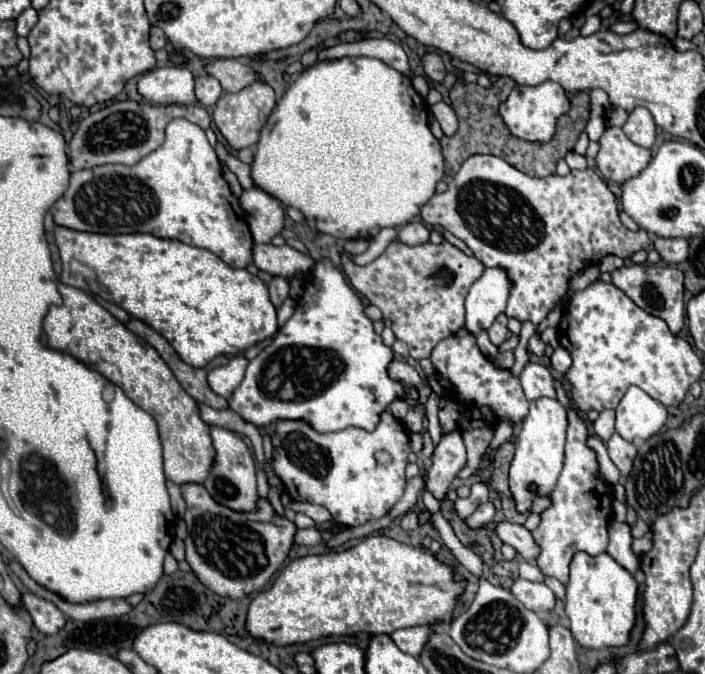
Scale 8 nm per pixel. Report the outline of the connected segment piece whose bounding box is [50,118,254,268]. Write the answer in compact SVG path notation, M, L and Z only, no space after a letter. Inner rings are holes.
M176 118L166 126L166 142L142 158L134 166L104 164L88 170L72 172L70 186L64 196L50 208L54 222L82 232L98 234L130 234L146 232L158 238L180 240L190 246L206 248L220 256L232 268L246 268L252 264L252 234L246 224L246 212L240 208L238 198L232 194L228 182L222 176L220 160L210 146L204 130L186 118Z

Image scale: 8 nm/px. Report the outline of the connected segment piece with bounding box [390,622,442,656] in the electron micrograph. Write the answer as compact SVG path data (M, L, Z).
M436 622L436 624L424 624L424 626L414 626L414 628L404 628L404 630L396 630L392 632L392 640L396 642L396 646L406 652L406 654L412 654L412 656L420 656L420 652L424 650L424 644L428 644L428 636L436 630L436 626L442 624L442 622Z

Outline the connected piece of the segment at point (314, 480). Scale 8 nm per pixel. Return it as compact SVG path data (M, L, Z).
M388 410L380 414L380 422L372 432L366 432L362 428L344 428L338 432L320 434L304 420L278 420L272 434L272 466L284 482L290 498L324 506L332 514L332 520L342 526L360 526L368 520L386 516L388 510L402 498L406 486L404 470L410 454L408 442L410 438L406 428Z

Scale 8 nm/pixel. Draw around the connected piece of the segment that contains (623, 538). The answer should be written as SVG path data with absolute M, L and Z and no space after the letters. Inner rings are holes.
M610 520L608 525L608 548L606 552L628 572L636 572L640 568L640 558L632 552L632 536L630 536L630 526L626 522L616 522Z

